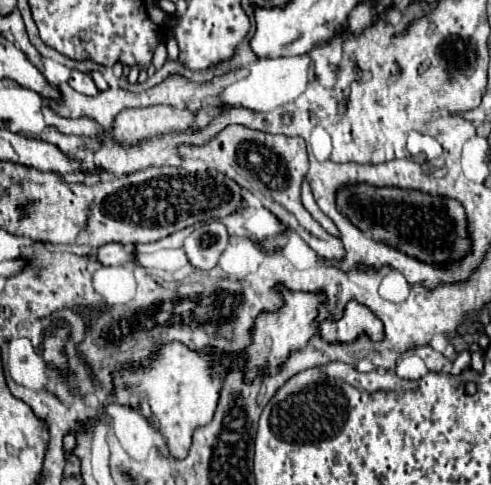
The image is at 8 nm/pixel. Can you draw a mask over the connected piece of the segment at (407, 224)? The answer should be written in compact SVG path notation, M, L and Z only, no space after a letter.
M360 182L342 186L342 190L336 194L336 206L370 238L384 242L386 246L418 262L440 264L442 268L448 268L472 252L468 216L462 210L462 204L454 202L454 198L442 198L420 190L402 190L394 186L378 188Z

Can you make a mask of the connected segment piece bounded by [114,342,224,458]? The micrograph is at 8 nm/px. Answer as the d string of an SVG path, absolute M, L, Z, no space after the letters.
M172 342L160 350L150 368L138 372L116 372L114 400L132 408L138 408L142 402L146 402L150 406L150 412L160 420L158 432L166 438L168 452L174 458L184 458L190 448L194 428L212 420L222 374L222 368L212 366L212 356L208 354L208 350L192 352L184 344Z

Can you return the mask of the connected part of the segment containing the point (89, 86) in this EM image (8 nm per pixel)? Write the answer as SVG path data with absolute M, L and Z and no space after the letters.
M72 70L70 88L74 88L74 90L80 92L80 94L86 94L86 96L94 96L94 94L100 92L100 90L96 88L92 76L88 76L88 74L84 74L84 72L78 72L78 70Z

